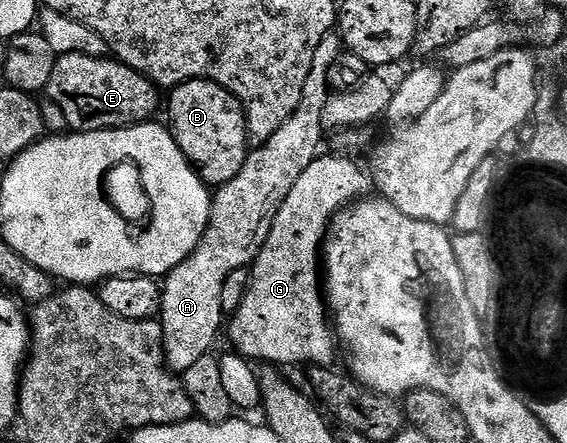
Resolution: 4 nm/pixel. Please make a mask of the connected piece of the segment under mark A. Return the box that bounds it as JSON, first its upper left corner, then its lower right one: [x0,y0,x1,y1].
[160,34,343,372]

